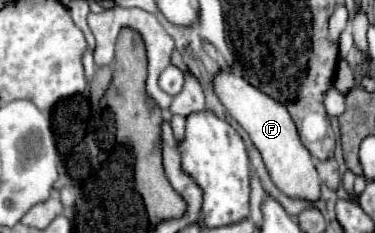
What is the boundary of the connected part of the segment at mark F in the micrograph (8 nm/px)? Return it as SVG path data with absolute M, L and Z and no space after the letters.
M231 67L219 69L219 73L213 79L213 87L215 87L219 101L227 107L229 115L233 119L237 119L237 123L249 133L251 141L261 151L261 157L263 157L267 171L269 171L273 183L277 185L277 189L291 199L303 199L303 201L311 201L311 203L319 201L321 183L317 177L317 169L313 165L309 151L303 147L303 143L297 135L295 123L293 123L287 107L283 107L279 101L271 99L269 95L263 95L263 91L259 91L257 87L251 87L251 83L247 83Z

